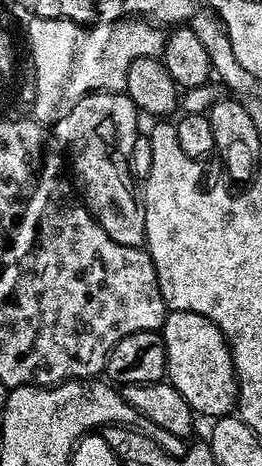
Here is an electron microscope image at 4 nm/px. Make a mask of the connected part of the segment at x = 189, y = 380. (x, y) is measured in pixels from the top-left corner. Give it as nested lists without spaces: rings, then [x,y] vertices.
[[[168,311],[161,331],[167,355],[166,379],[177,390],[177,394],[181,394],[181,398],[185,398],[185,402],[189,402],[192,412],[200,417],[211,416],[210,418],[234,413],[239,398],[239,383],[235,377],[231,348],[227,345],[227,338],[223,331],[212,320],[201,314],[173,311]]]

